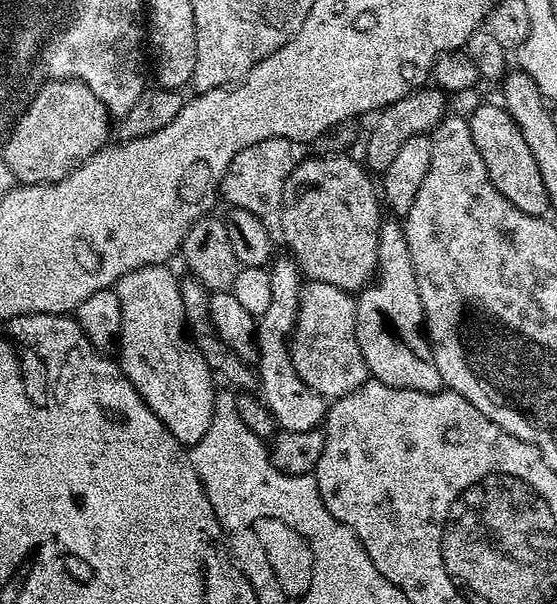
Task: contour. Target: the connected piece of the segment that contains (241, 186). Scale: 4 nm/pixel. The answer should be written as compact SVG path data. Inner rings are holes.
M268 138L259 140L259 144L251 144L251 148L243 148L231 160L227 172L221 181L220 197L229 201L232 208L243 208L247 212L255 212L262 216L276 215L281 208L283 192L287 180L295 165L293 158L294 143L286 138Z

